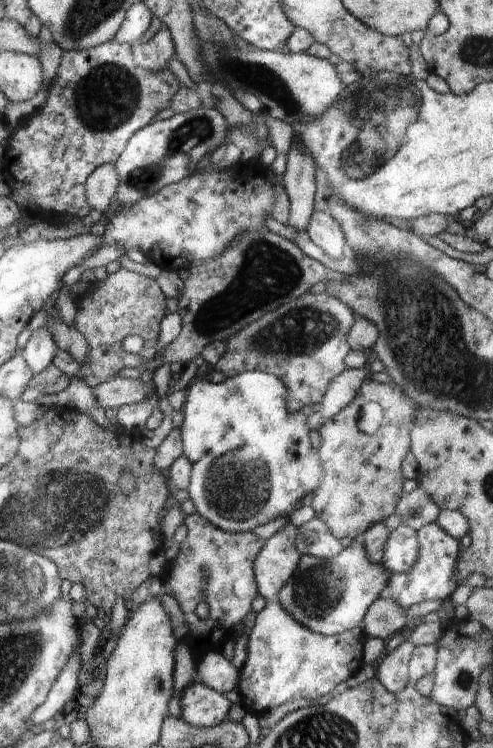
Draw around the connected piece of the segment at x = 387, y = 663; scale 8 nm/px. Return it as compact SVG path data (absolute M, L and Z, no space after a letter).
M405 640L393 652L386 655L377 667L377 678L390 693L401 692L409 685L408 662L414 646Z

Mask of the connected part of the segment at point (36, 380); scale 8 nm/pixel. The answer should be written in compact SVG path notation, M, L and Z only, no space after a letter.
M53 366L47 367L28 382L28 387L21 395L25 402L36 402L42 395L56 395L70 386L70 376Z

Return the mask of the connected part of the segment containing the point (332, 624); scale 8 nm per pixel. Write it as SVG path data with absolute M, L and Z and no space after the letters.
M354 541L332 559L302 555L298 567L282 590L279 604L298 624L320 635L338 635L361 626L370 604L384 595L388 576L382 564L368 562L363 544Z

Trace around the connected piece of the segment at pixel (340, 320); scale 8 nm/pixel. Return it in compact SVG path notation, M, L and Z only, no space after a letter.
M308 290L295 300L282 304L279 308L263 314L262 318L244 326L238 334L227 340L226 352L215 365L216 372L222 372L226 378L237 376L245 371L260 371L272 374L286 388L286 408L289 413L299 413L306 405L322 403L330 382L341 374L346 366L344 360L350 352L348 332L354 325L354 312L338 296L330 292L314 293Z

